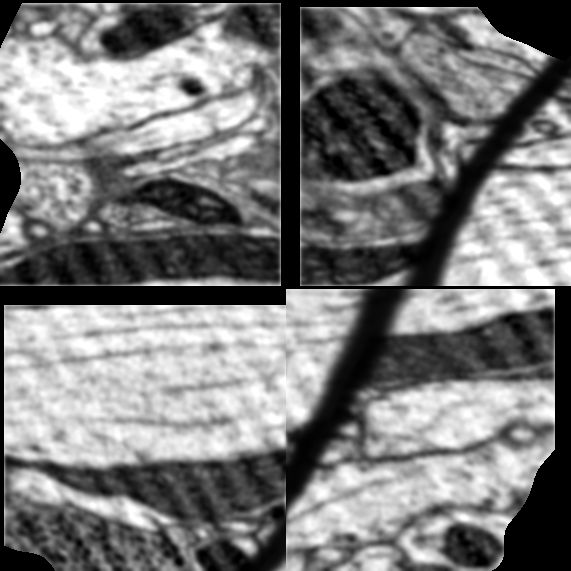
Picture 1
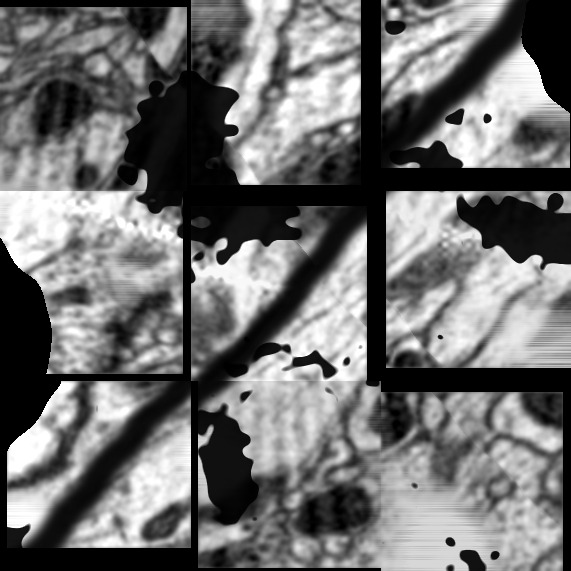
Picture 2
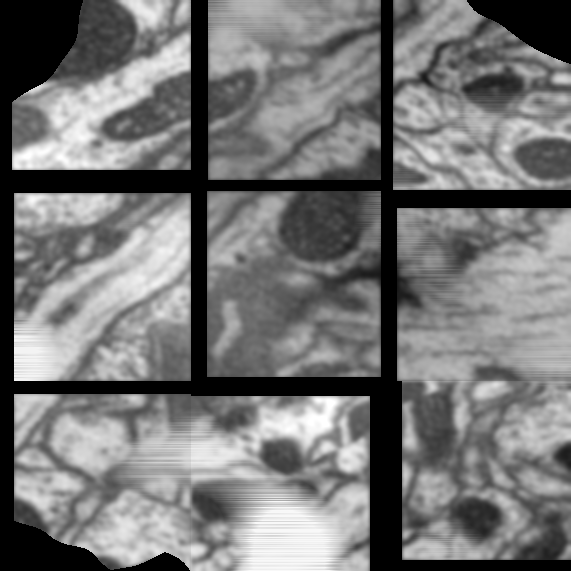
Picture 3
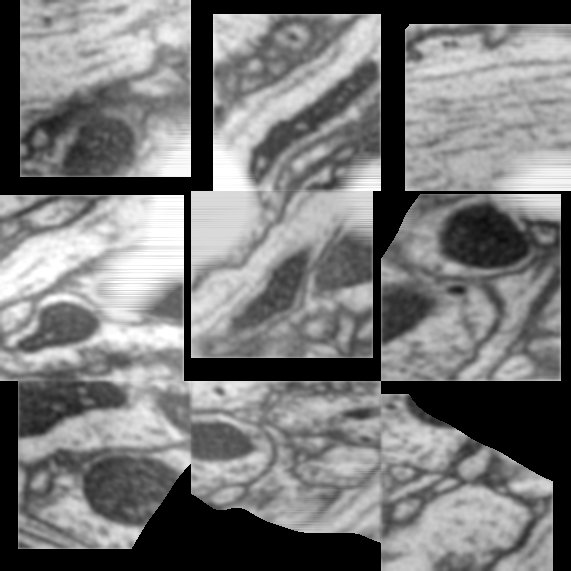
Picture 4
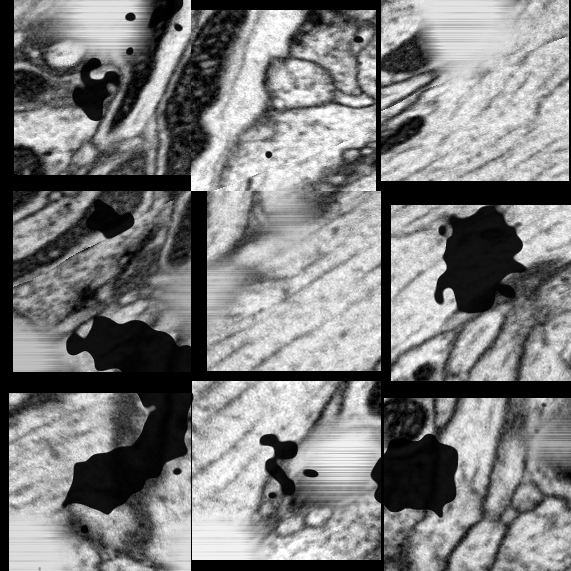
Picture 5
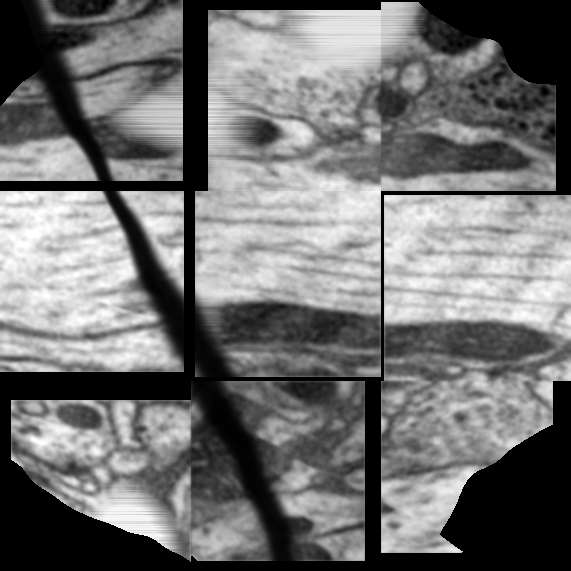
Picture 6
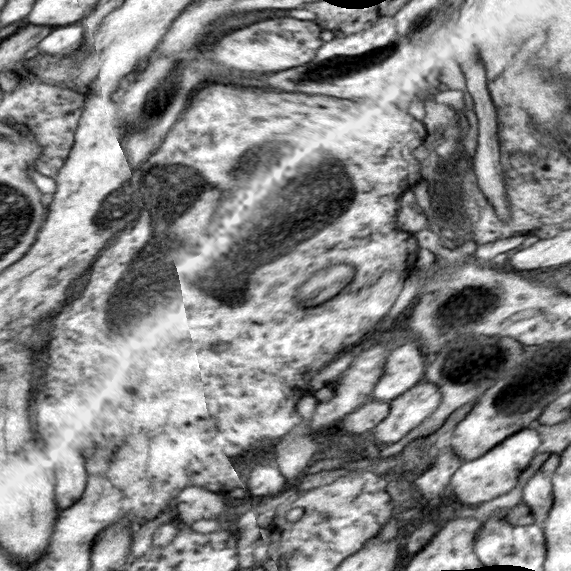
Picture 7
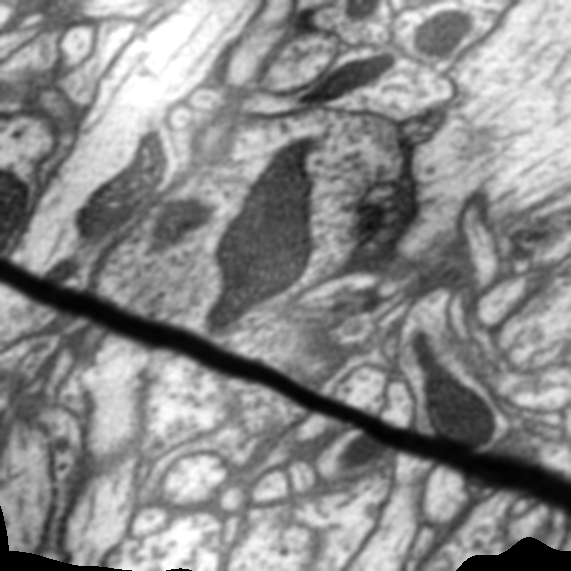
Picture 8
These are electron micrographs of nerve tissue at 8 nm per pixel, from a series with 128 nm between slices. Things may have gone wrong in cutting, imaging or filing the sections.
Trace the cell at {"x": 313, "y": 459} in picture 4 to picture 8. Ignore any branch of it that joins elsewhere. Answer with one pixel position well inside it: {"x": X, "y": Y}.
{"x": 306, "y": 57}

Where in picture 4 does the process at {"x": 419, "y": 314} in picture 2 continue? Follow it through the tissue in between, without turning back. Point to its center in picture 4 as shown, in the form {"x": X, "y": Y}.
{"x": 516, "y": 367}

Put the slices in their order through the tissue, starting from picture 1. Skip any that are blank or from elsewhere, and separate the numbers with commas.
1, 6, 2, 5, 4, 3, 8, 7

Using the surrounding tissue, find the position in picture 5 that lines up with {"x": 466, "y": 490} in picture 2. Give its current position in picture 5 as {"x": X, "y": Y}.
{"x": 485, "y": 506}

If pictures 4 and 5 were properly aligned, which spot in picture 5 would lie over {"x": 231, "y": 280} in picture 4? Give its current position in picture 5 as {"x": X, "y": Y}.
{"x": 226, "y": 109}

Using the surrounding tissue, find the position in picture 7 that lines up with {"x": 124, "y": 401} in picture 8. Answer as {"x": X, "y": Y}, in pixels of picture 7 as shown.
{"x": 122, "y": 429}

